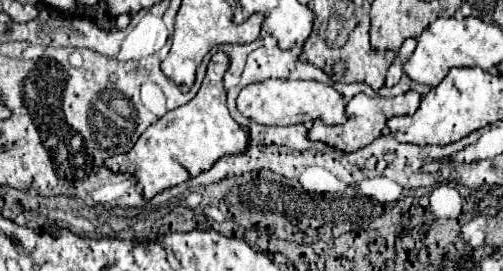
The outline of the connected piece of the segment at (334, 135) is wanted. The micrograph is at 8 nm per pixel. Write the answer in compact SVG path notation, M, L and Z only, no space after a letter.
M406 92L406 94L396 96L396 98L380 98L380 96L358 94L346 104L346 116L348 116L346 124L326 126L320 120L314 120L312 128L308 130L308 140L318 140L318 142L324 142L324 144L328 144L336 150L342 150L342 152L350 154L350 152L356 152L356 150L368 146L370 142L374 142L382 134L388 118L402 116L402 114L412 114L412 112L416 112L418 104L420 104L420 94L416 94L416 92Z

